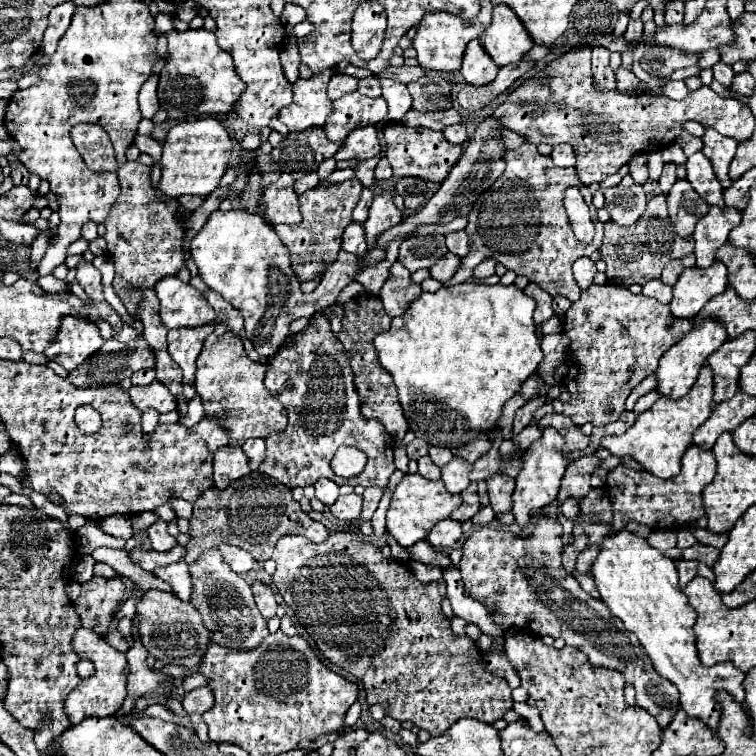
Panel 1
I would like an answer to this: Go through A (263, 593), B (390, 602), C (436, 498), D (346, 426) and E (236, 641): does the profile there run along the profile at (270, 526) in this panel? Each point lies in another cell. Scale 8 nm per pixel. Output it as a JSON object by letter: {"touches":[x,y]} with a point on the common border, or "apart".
{"A":"apart","B":{"touches":[302,536]},"C":"apart","D":{"touches":[274,478]},"E":{"touches":[209,548]}}

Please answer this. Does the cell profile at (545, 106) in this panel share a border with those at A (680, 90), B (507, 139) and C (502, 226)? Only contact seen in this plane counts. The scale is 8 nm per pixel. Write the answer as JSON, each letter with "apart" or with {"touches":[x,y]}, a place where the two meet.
{"A":{"touches":[676,100]},"B":{"touches":[519,134]},"C":{"touches":[578,178]}}

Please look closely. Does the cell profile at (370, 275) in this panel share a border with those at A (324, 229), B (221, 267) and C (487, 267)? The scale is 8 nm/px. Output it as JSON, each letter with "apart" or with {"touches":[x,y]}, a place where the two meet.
{"A":"apart","B":{"touches":[360,272]},"C":"apart"}

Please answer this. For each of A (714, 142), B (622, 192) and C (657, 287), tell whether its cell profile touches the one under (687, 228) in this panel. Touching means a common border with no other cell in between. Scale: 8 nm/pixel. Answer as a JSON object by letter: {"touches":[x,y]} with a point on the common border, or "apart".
{"A":"apart","B":"apart","C":"apart"}

